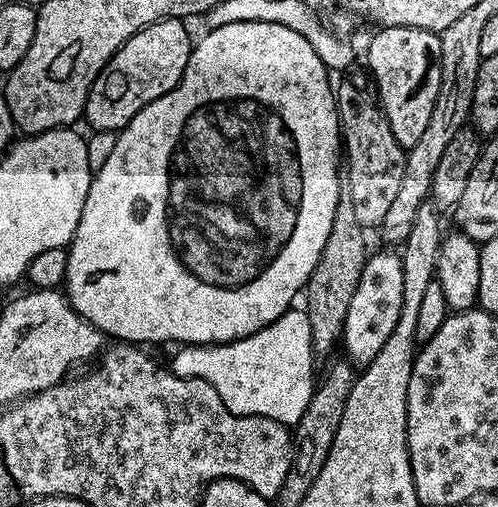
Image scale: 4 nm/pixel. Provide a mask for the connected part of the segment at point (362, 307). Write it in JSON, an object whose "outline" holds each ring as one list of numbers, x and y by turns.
{"outline":[[381,248,368,257,361,272,360,282,349,303,346,313,342,349,347,349,348,361,359,368,366,367,377,356,385,342,396,327,400,315,402,292,404,291,404,277,402,276,402,260,400,255,391,248]]}

